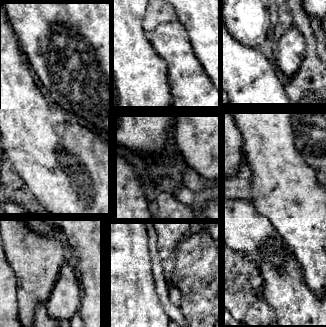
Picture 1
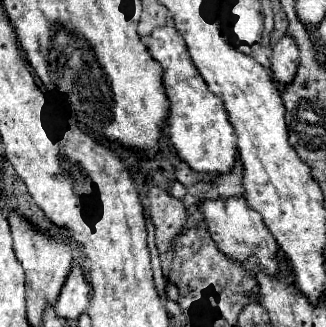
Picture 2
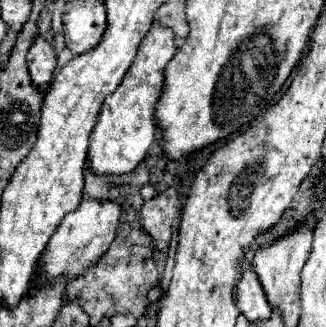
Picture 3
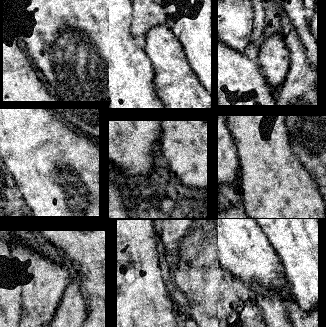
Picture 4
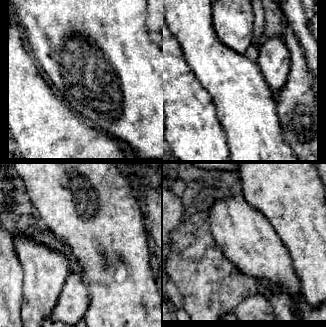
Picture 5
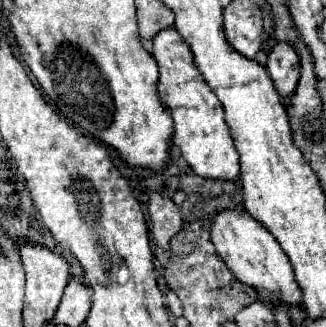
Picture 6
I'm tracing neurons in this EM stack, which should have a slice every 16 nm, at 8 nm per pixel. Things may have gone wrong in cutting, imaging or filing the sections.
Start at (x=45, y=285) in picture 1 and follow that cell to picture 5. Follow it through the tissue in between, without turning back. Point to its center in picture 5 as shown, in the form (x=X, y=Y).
(x=46, y=272)

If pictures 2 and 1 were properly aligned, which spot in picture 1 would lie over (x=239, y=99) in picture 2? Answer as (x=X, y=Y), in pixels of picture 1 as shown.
(x=244, y=93)

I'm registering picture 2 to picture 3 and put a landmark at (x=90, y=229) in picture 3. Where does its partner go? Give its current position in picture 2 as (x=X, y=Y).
(x=235, y=229)

